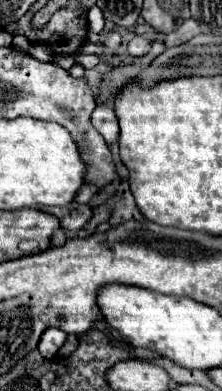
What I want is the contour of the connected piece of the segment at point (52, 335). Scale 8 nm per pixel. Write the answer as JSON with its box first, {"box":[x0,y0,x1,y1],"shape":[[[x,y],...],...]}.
{"box":[37,328,67,360],"shape":[[[47,328],[47,332],[43,332],[43,336],[39,340],[39,346],[37,346],[39,352],[41,352],[41,356],[49,358],[49,360],[55,358],[57,352],[59,352],[59,348],[63,346],[65,338],[67,338],[67,334],[63,330],[59,330],[59,328]]]}

